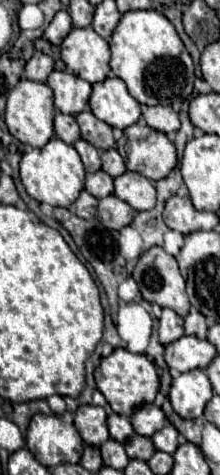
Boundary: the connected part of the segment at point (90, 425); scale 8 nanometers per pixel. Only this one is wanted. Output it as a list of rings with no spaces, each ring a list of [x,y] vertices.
[[[81,405],[75,411],[75,429],[79,431],[81,439],[87,445],[101,447],[109,439],[109,431],[107,431],[105,419],[107,419],[107,415],[105,415],[103,407]]]

